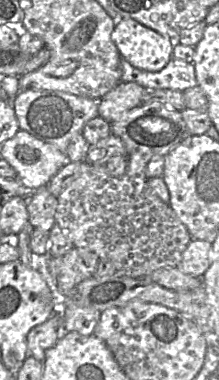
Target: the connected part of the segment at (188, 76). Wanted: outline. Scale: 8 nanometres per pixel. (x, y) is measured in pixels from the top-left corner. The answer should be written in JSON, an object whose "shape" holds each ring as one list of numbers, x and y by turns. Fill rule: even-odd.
{"shape":[[172,58,158,72,148,72,121,61,121,82,135,82,147,90,170,89,183,92,197,86,195,67,192,62]]}

